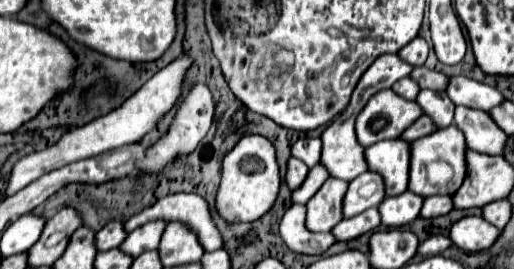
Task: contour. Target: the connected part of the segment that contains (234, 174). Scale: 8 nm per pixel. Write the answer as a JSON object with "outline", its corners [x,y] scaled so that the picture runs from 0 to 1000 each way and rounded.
{"outline":[[[473,506],[461,543],[434,587],[434,632],[430,632],[430,677],[418,721],[418,773],[422,796],[438,825],[492,825],[508,810],[535,751],[543,714],[543,617],[535,602],[535,550],[531,535],[512,506]]]}

